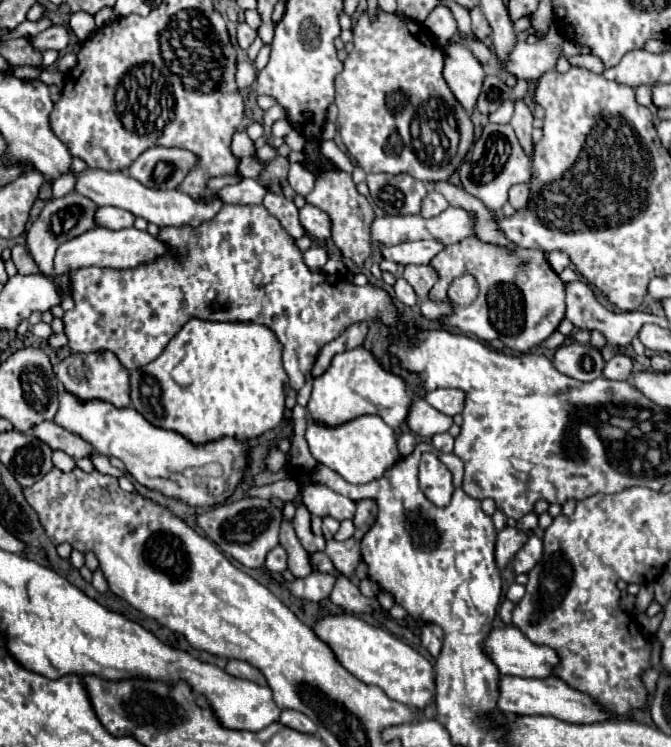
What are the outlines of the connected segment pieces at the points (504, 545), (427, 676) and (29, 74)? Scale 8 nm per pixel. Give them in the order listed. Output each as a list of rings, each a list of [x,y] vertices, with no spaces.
[[[506,526],[506,528],[498,534],[496,552],[494,552],[498,570],[504,570],[504,568],[506,568],[506,564],[514,558],[514,554],[524,546],[526,540],[528,540],[528,534],[526,534],[526,532],[518,530],[518,528],[510,528],[510,526]]]
[[[326,616],[314,626],[314,632],[334,650],[338,662],[366,684],[380,686],[392,700],[424,710],[434,702],[436,668],[418,650],[380,626],[372,626],[356,616]]]
[[[16,66],[16,68],[12,68],[12,74],[20,80],[34,80],[34,78],[40,76],[40,72],[42,70],[36,68],[36,66]]]

